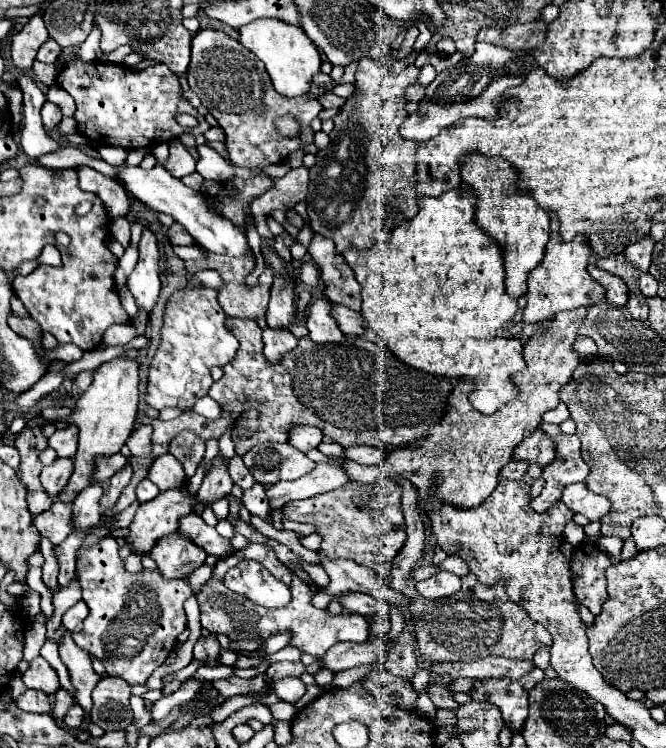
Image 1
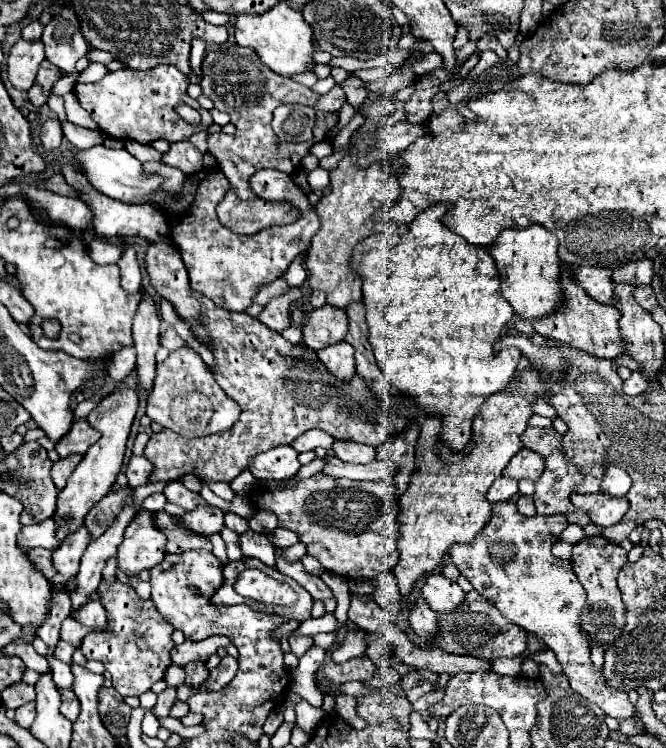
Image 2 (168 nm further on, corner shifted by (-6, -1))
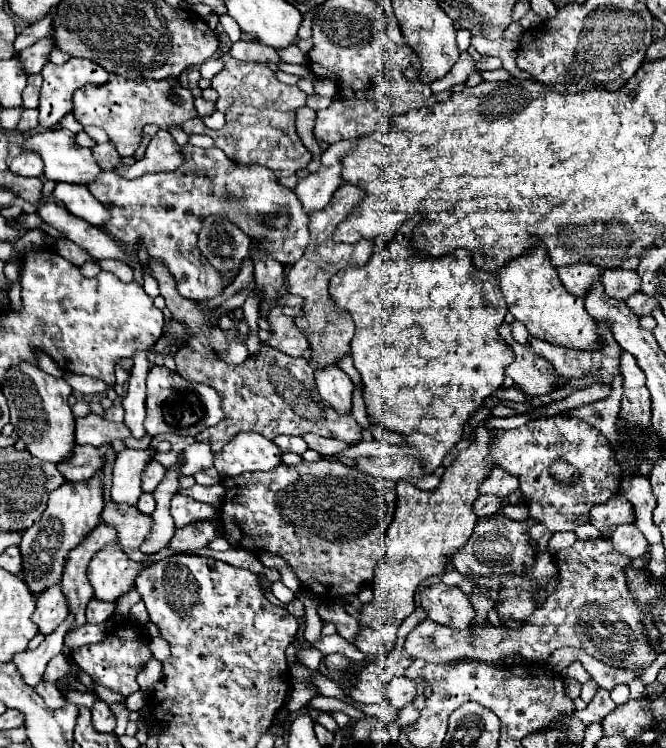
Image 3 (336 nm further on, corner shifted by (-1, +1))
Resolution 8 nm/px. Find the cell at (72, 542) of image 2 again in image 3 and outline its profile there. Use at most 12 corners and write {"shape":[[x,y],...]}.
{"shape":[[61,585],[37,597],[33,623],[53,633],[67,617]]}

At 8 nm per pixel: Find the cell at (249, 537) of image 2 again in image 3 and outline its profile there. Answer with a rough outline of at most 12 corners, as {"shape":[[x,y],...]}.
{"shape":[[279,579],[272,585],[272,593],[283,604],[296,595]]}

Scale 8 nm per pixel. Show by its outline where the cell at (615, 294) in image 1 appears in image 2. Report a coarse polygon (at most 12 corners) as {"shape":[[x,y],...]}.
{"shape":[[582,265],[574,279],[592,299],[616,305],[610,269]]}

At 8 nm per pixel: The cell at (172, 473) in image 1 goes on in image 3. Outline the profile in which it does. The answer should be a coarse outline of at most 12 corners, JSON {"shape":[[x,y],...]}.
{"shape":[[177,493],[171,501],[175,527],[215,519],[207,503]]}

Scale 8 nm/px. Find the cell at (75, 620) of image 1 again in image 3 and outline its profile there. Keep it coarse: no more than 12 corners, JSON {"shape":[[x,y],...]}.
{"shape":[[91,601],[87,605],[89,623],[105,623],[115,613],[115,603]]}

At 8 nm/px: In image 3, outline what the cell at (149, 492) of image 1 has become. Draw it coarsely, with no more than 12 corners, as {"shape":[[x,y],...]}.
{"shape":[[143,493],[135,505],[141,513],[155,511],[155,499],[151,493]]}

